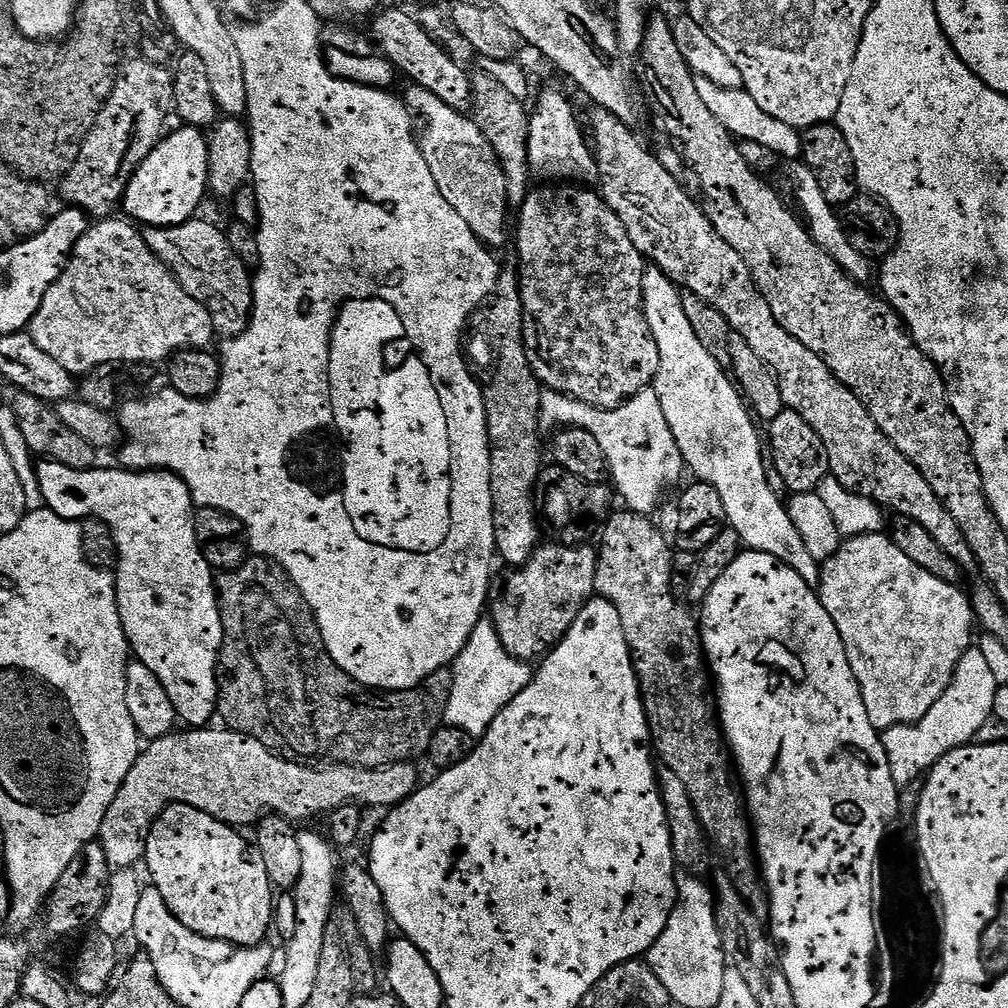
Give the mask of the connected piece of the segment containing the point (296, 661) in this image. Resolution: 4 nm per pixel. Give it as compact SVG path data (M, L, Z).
M253 555L245 560L244 565L236 568L233 572L222 572L215 577L216 595L220 601L220 617L224 627L224 641L220 643L220 659L216 662L216 681L218 682L218 698L216 699L216 710L221 720L229 729L236 730L241 727L240 719L244 712L264 712L266 719L272 723L272 728L297 752L295 755L312 756L316 748L324 756L329 756L329 761L337 764L353 764L359 768L384 768L387 764L403 764L415 761L415 756L423 757L430 746L430 738L444 724L444 711L450 702L450 690L452 689L452 669L451 667L440 668L434 674L430 674L416 688L407 688L401 692L386 692L383 690L373 690L359 684L350 674L341 670L334 658L326 650L326 642L320 633L320 627L316 621L316 615L310 610L306 598L298 590L298 586L286 574L286 570L275 560L269 560L266 556Z

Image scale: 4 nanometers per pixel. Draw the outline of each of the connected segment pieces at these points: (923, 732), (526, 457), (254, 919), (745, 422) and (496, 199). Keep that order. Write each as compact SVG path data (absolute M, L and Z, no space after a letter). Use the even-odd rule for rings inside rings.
M979 647L969 648L954 670L954 678L950 686L926 710L926 714L916 724L903 724L888 728L882 733L886 758L890 762L890 774L896 787L907 790L916 779L919 781L947 752L971 744L974 734L982 724L993 717L992 693L994 681L990 674L990 666Z
M505 267L500 273L500 277L496 279L496 290L490 297L488 308L488 340L492 343L492 352L496 355L496 369L492 372L488 384L483 385L484 389L484 405L486 406L486 422L488 423L488 445L490 446L490 494L492 495L492 509L494 510L494 542L496 543L496 556L504 559L508 566L519 566L531 558L532 553L536 551L541 543L540 532L536 529L536 516L538 512L538 504L536 508L536 483L540 480L540 432L542 433L542 425L540 422L540 394L542 385L539 378L534 374L534 370L530 366L530 358L526 358L526 346L524 345L524 307L522 306L522 294L520 293L520 278L515 267Z
M169 804L167 810L152 823L152 829L148 831L148 839L144 841L143 863L148 864L148 872L152 875L151 887L156 888L158 894L162 894L162 898L174 914L174 918L178 918L178 922L182 922L182 926L186 926L186 930L194 930L194 934L202 934L211 940L225 940L226 943L234 944L238 948L253 948L254 945L263 944L269 939L268 927L272 924L272 892L274 893L274 886L266 874L266 866L262 863L262 854L256 848L255 843L248 841L247 844L236 832L239 831L233 825L223 824L221 820L215 820L213 816L198 810L194 806Z
M648 266L645 267L642 278L642 302L646 322L650 322L650 334L654 334L654 342L658 342L660 365L654 387L658 402L662 402L662 414L666 414L666 426L670 426L670 434L674 434L674 442L678 442L678 450L687 471L693 472L696 475L693 477L699 483L709 484L714 486L714 490L718 490L722 506L726 506L727 527L736 531L745 549L770 554L770 558L778 558L778 562L790 566L790 570L794 570L794 574L798 574L802 582L819 585L822 566L817 560L810 558L810 550L806 550L806 542L802 542L802 534L798 534L785 501L780 501L779 494L768 481L766 452L762 447L761 433L760 436L756 433L757 421L725 365L714 362L714 358L710 358L710 353L702 347L702 342L698 342L698 334L694 334L694 326L690 326L690 318L686 318L681 289L677 288L661 268Z
M412 84L402 99L408 105L408 111L418 117L418 139L422 158L442 190L442 198L458 210L458 215L466 221L466 226L474 230L477 238L489 249L497 250L510 240L510 220L508 224L508 195L506 194L506 174L494 154L494 146L486 142L482 130L471 115L456 112L442 98L434 98L430 90Z

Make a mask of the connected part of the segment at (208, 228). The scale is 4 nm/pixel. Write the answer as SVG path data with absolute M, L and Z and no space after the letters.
M193 218L185 224L169 228L143 229L146 246L167 264L184 287L186 294L206 306L212 316L217 333L224 338L241 336L252 318L252 278L244 260L232 249L228 236L216 224L208 220Z

